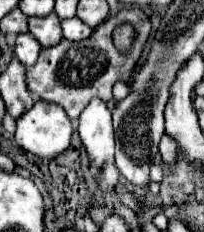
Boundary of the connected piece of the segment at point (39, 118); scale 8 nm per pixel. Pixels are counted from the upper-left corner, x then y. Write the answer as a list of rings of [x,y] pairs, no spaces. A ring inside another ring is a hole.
[[[36,100],[34,106],[16,120],[16,142],[30,154],[54,158],[70,146],[72,124],[54,102]]]

